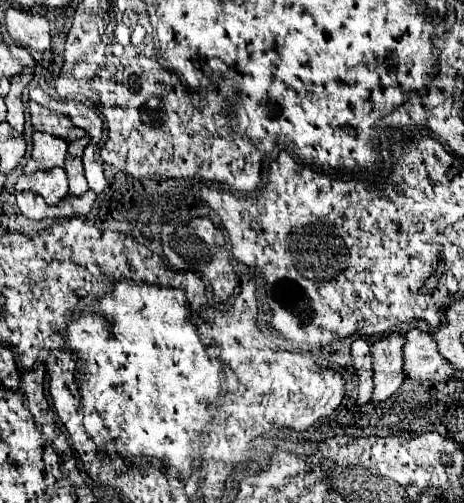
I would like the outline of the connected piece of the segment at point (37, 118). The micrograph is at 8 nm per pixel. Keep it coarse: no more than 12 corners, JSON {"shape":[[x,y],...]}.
{"shape":[[30,102],[32,128],[66,142],[86,136],[64,114]]}

